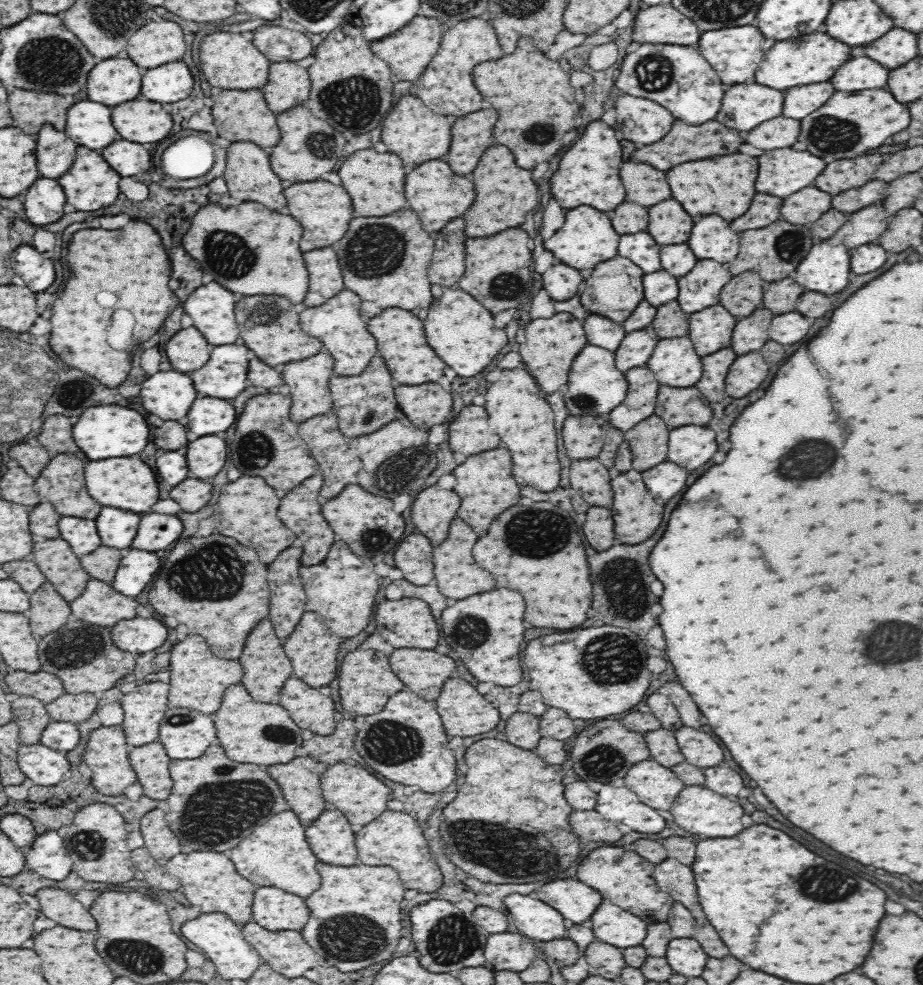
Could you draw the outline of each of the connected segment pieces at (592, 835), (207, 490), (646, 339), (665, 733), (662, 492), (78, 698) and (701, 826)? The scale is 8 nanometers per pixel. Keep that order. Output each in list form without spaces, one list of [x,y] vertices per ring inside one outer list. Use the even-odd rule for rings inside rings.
[[[574,810],[570,816],[570,826],[580,842],[616,842],[622,838],[622,832],[596,810]]]
[[[183,480],[176,488],[170,490],[170,498],[180,504],[184,512],[198,512],[202,506],[210,502],[212,496],[212,484],[206,484],[202,480]]]
[[[651,324],[644,330],[628,332],[615,350],[615,365],[625,373],[632,366],[640,366],[648,362],[656,344],[658,344],[658,336]]]
[[[660,727],[643,734],[644,738],[646,738],[646,744],[650,748],[649,752],[652,760],[669,769],[685,761],[674,730]]]
[[[662,462],[662,464],[657,464],[656,468],[646,470],[642,474],[642,478],[644,478],[646,488],[650,490],[652,496],[668,500],[684,488],[686,478],[688,478],[688,470],[680,468],[678,464],[673,462]]]
[[[94,693],[61,694],[52,702],[45,704],[44,708],[51,720],[58,722],[79,723],[88,720],[96,710],[96,696]]]
[[[686,786],[680,792],[680,796],[676,798],[676,804],[672,804],[670,812],[674,816],[674,822],[680,828],[684,828],[692,834],[702,834],[706,838],[730,838],[744,830],[744,826],[742,826],[744,810],[736,802],[736,798],[720,796],[718,792],[708,790],[706,786]]]

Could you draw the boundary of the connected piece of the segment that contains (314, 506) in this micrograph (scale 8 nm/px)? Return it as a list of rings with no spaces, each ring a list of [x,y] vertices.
[[[312,476],[308,480],[304,480],[300,486],[296,486],[292,492],[288,492],[282,500],[280,500],[280,508],[278,508],[278,516],[280,520],[298,536],[298,540],[302,542],[304,554],[302,554],[302,564],[304,566],[314,566],[320,564],[330,546],[334,544],[334,532],[328,526],[328,522],[324,520],[322,512],[320,512],[320,502],[318,502],[318,494],[322,488],[322,476]]]

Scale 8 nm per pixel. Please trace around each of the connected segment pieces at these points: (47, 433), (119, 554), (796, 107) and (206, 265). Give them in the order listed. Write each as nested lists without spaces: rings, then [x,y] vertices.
[[[51,414],[42,419],[41,431],[37,440],[49,452],[52,458],[60,452],[74,452],[78,458],[86,458],[84,452],[72,440],[72,422],[62,414]]]
[[[100,546],[90,554],[79,557],[83,569],[92,579],[98,579],[105,583],[112,583],[114,574],[120,566],[120,561],[125,557],[128,550],[118,550],[118,548],[108,548]]]
[[[830,82],[788,88],[784,92],[784,116],[802,120],[804,116],[820,108],[832,94],[834,94],[834,88]]]
[[[244,202],[232,208],[208,204],[197,210],[181,243],[200,264],[200,270],[212,274],[212,280],[230,292],[244,296],[276,294],[286,296],[296,306],[302,306],[300,302],[308,290],[308,272],[302,250],[298,248],[302,228],[292,216],[270,212],[262,204],[254,202]]]

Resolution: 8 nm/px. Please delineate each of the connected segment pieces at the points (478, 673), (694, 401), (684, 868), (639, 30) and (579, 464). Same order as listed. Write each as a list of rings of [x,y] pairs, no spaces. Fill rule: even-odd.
[[[498,588],[458,600],[442,612],[442,634],[446,644],[460,656],[478,682],[494,682],[498,687],[510,687],[522,680],[520,646],[524,634],[524,598],[520,592]]]
[[[660,385],[656,402],[656,416],[666,420],[668,428],[684,424],[708,424],[712,408],[704,402],[704,396],[696,388],[672,388]]]
[[[672,857],[666,858],[655,866],[655,880],[660,889],[666,891],[676,902],[680,902],[691,910],[693,916],[704,916],[703,910],[698,902],[696,882],[692,876],[691,866],[682,864]]]
[[[652,6],[636,14],[632,38],[640,44],[694,44],[700,30],[673,6]]]
[[[597,458],[574,460],[570,466],[572,488],[592,506],[612,504],[612,475],[613,471],[602,466]]]

